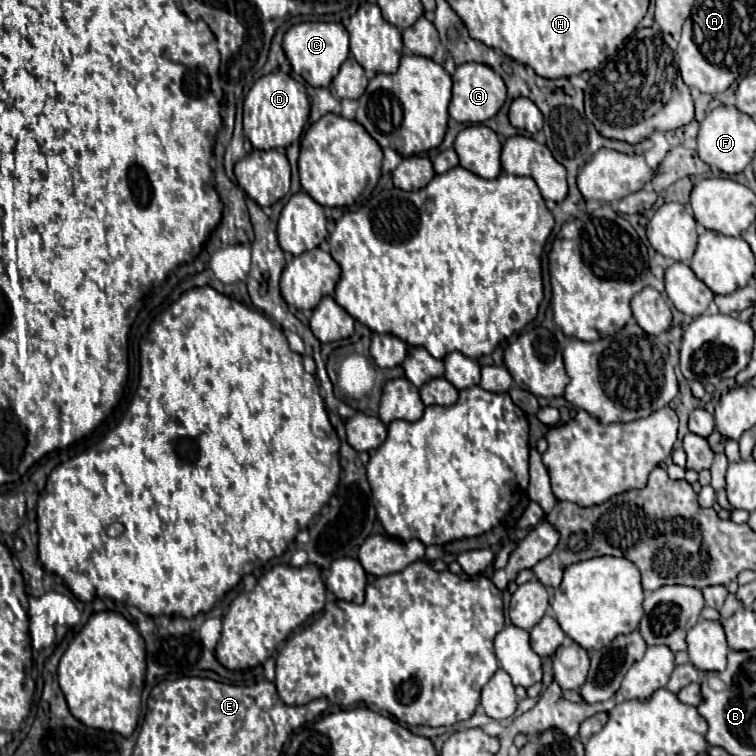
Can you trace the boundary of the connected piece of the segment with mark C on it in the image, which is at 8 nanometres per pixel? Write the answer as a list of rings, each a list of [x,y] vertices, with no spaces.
[[[307,21],[293,25],[283,37],[283,51],[293,67],[309,85],[313,87],[329,87],[339,65],[349,55],[349,34],[341,23],[323,23],[323,21]]]

